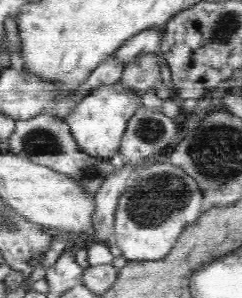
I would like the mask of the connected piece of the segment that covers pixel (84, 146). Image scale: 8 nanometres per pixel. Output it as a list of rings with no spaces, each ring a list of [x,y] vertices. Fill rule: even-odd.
[[[102,86],[90,92],[84,100],[76,104],[76,108],[63,118],[69,126],[70,134],[82,154],[97,158],[100,162],[109,162],[120,148],[120,141],[124,134],[127,120],[132,116],[134,109],[141,104],[141,97],[115,86]]]

